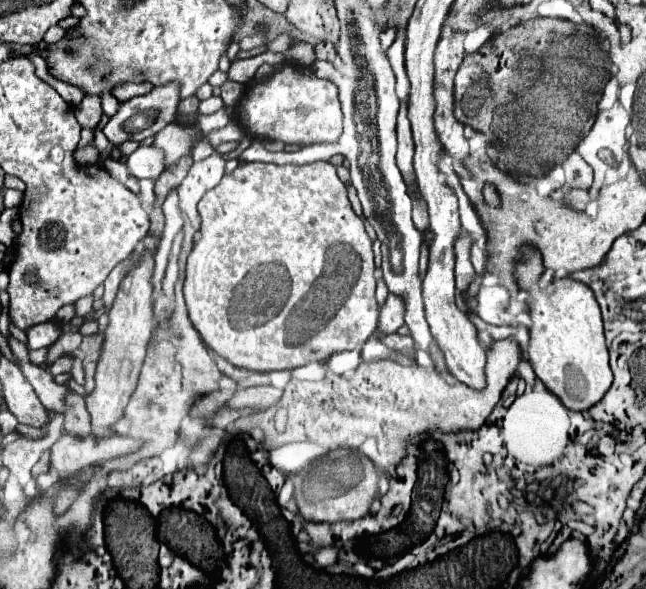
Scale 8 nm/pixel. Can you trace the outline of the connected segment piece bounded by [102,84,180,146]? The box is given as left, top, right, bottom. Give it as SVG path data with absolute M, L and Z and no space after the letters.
M166 84L166 86L158 86L154 88L150 94L138 96L138 98L130 98L126 102L120 104L118 112L108 120L108 124L104 126L104 134L110 140L110 144L120 146L126 140L146 140L150 136L154 136L158 130L162 130L168 122L176 120L176 106L180 102L178 96L178 84Z

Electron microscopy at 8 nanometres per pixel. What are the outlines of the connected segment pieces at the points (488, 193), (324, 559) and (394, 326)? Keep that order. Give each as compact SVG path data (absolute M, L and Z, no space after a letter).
M494 184L484 186L484 202L488 206L494 206L494 208L500 206L500 192L498 192L498 188Z
M330 546L330 548L320 548L314 558L318 560L320 566L328 566L328 564L334 564L336 562L336 556L338 556L338 548Z
M388 294L384 308L380 310L378 318L378 334L390 334L396 332L404 324L404 314L406 314L406 302L402 296Z

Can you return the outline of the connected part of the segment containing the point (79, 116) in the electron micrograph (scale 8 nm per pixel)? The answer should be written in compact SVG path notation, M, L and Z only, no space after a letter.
M84 96L84 100L76 106L76 120L80 122L82 128L94 130L100 122L102 110L100 110L100 100L98 96Z

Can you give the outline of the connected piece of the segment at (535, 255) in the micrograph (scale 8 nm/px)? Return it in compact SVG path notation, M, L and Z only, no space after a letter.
M524 242L518 252L520 254L514 262L516 284L532 296L526 304L532 320L528 358L534 372L566 408L574 412L588 410L612 384L612 370L608 366L608 350L602 332L602 314L594 292L588 284L574 278L552 278L548 286L540 286L540 278L544 274L542 254L528 242Z

